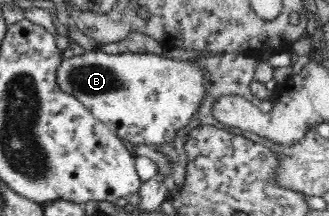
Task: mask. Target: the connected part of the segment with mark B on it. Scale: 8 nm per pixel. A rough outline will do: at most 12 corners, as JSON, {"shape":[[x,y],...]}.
{"shape":[[103,49],[56,74],[129,146],[167,144],[203,102],[195,61]]}

